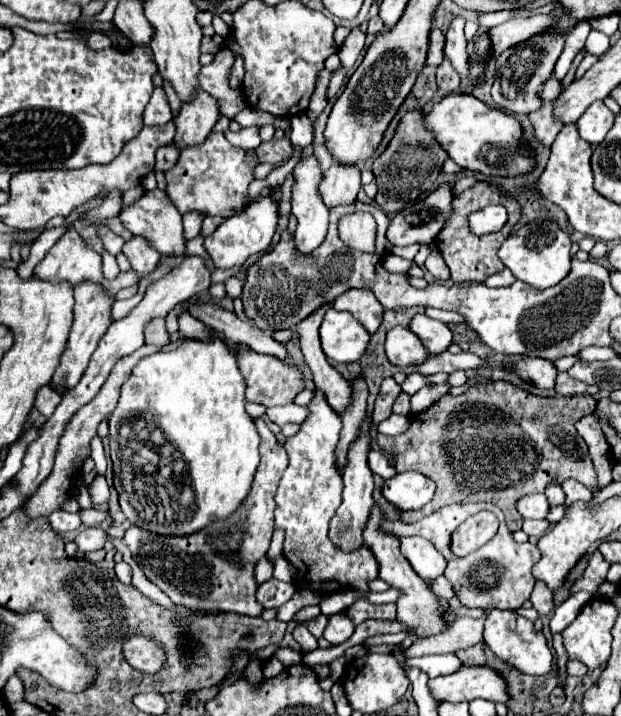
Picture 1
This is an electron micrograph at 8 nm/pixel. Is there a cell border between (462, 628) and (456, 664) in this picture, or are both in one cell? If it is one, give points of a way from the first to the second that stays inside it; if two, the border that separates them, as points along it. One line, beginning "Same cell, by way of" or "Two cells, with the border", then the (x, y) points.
Two cells, with the border (408, 658), (432, 654), (455, 654)

